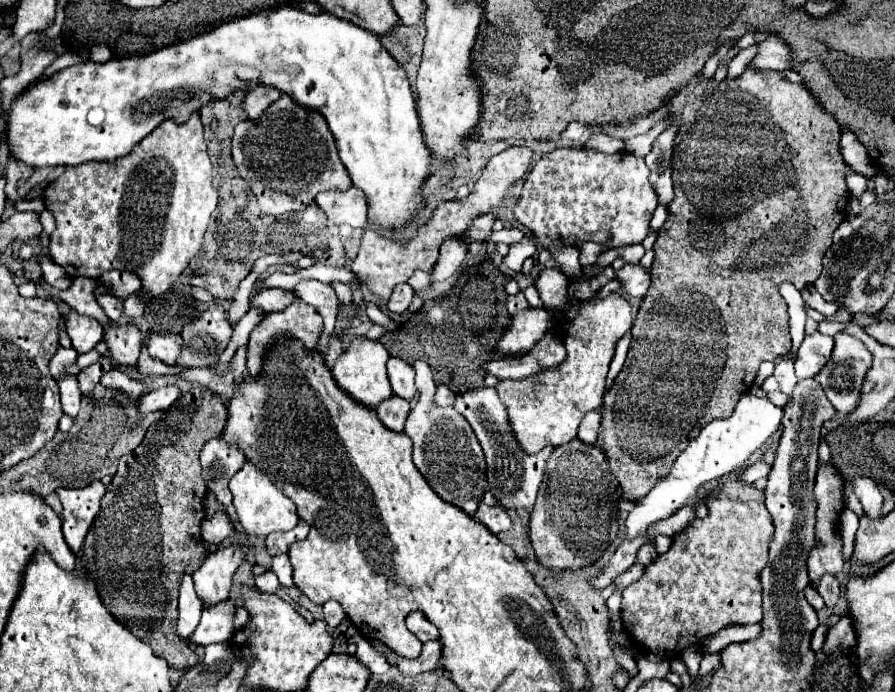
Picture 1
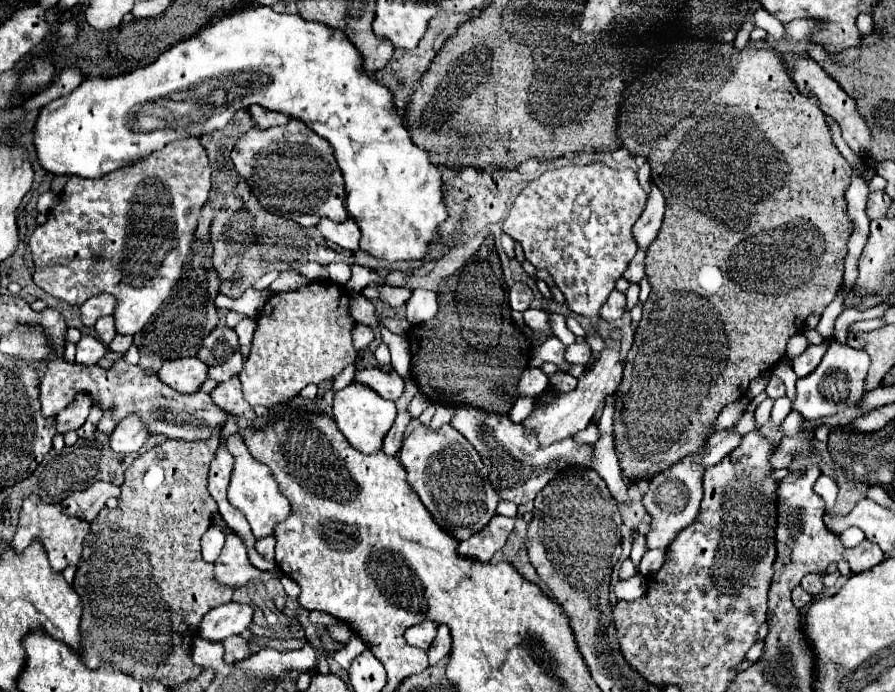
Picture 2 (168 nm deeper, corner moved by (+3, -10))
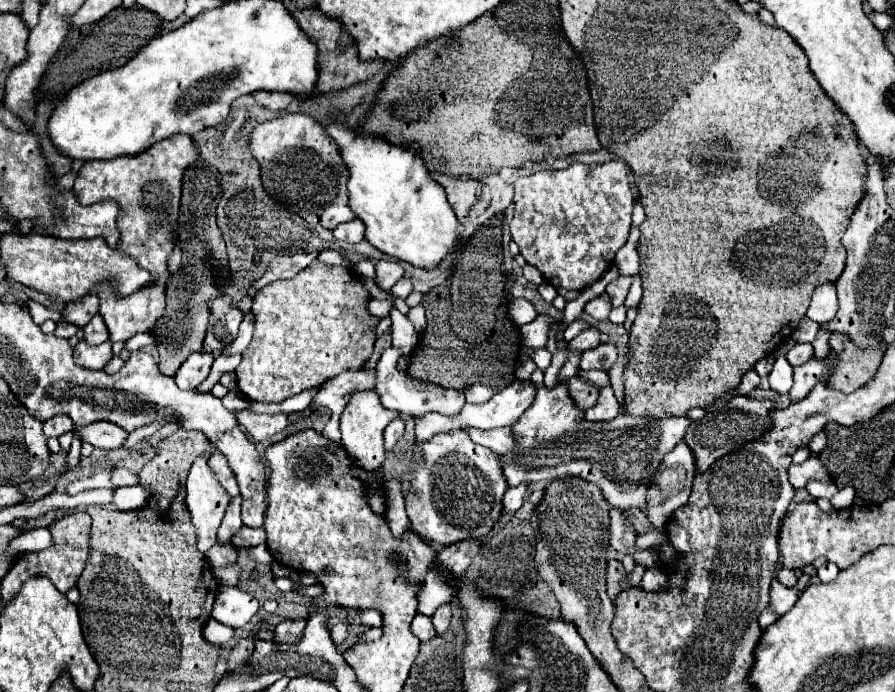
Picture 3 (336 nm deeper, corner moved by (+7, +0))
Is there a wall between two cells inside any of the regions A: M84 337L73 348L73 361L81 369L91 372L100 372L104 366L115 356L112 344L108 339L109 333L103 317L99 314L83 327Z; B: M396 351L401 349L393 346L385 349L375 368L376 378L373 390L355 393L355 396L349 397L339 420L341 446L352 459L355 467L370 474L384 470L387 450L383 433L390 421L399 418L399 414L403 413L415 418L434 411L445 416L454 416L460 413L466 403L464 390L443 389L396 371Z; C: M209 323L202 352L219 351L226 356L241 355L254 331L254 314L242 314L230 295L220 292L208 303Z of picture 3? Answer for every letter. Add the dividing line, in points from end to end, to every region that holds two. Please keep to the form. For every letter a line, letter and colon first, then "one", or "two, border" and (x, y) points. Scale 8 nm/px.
A: two, border (82, 340), (92, 345), (109, 340)
B: two, border (372, 391), (379, 397), (379, 401), (386, 408), (399, 413)
C: two, border (244, 314), (235, 338), (220, 351)

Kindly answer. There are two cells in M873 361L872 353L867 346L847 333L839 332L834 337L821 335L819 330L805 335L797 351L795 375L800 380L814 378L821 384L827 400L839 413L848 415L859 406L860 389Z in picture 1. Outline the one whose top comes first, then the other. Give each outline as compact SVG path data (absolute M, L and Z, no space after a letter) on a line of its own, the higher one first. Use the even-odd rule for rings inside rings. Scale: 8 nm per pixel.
M819 330L810 335L805 335L797 351L794 364L795 375L800 380L814 378L827 361L831 359L833 347L833 337L821 335Z
M839 332L833 337L834 347L832 349L831 359L827 361L821 371L815 375L814 380L821 384L827 400L839 413L848 415L855 411L859 406L860 389L863 386L863 380L868 373L873 361L872 353L867 346L847 333Z

